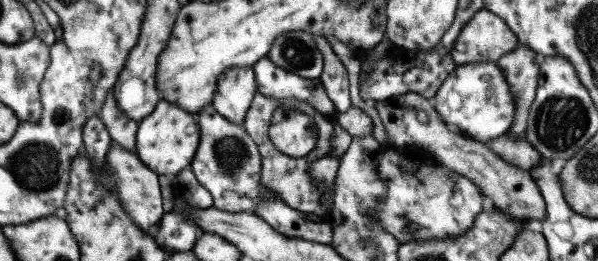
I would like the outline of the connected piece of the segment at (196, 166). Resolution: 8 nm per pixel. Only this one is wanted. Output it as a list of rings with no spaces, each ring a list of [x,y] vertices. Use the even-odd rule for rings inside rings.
[[[210,105],[195,114],[199,130],[198,146],[189,164],[191,173],[212,196],[212,207],[225,212],[253,212],[275,232],[287,238],[330,245],[332,223],[328,214],[301,213],[285,206],[283,201],[270,194],[259,184],[261,172],[257,146],[245,133],[242,125],[235,125],[221,117]]]

